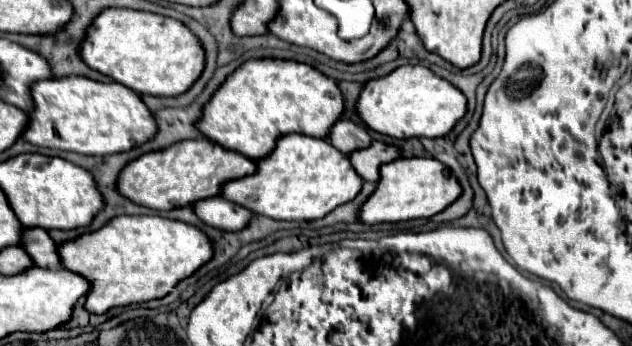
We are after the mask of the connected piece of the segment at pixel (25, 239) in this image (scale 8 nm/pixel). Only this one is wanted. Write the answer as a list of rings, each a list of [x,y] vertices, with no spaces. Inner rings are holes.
[[[32,227],[32,229],[22,229],[22,243],[20,247],[30,255],[34,265],[38,267],[48,267],[60,263],[56,243],[50,239],[48,231]]]

